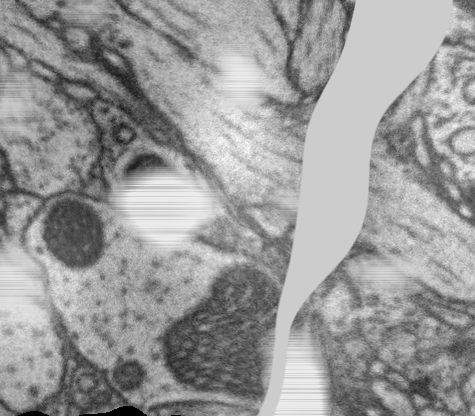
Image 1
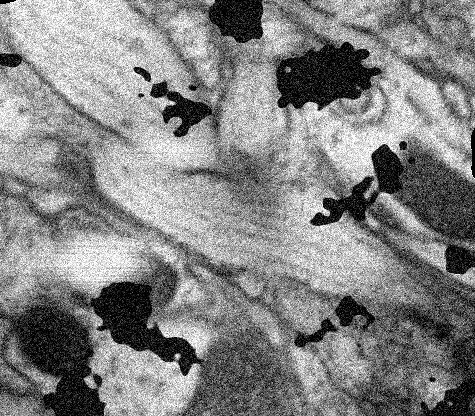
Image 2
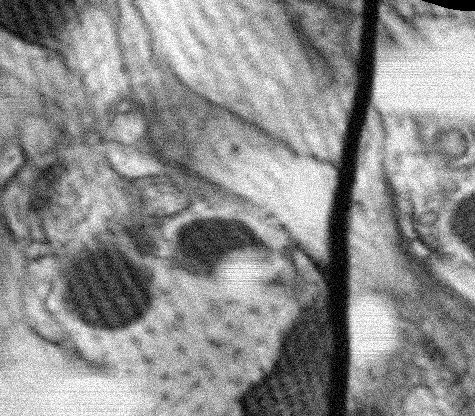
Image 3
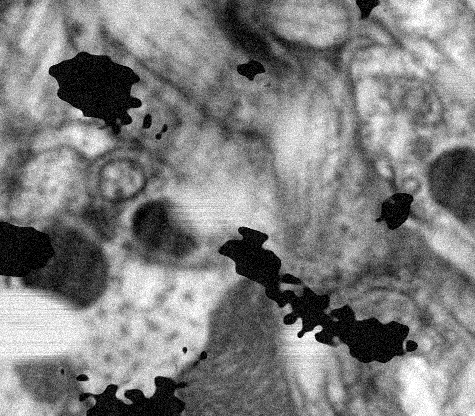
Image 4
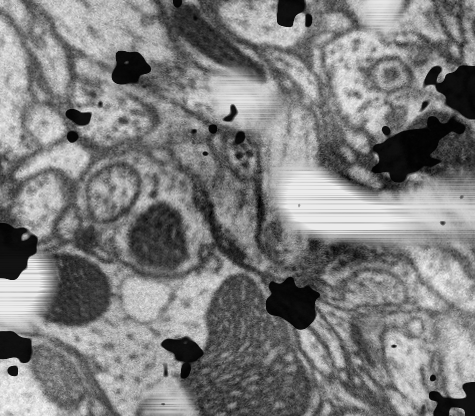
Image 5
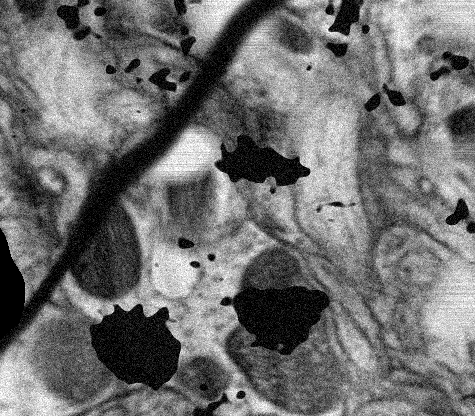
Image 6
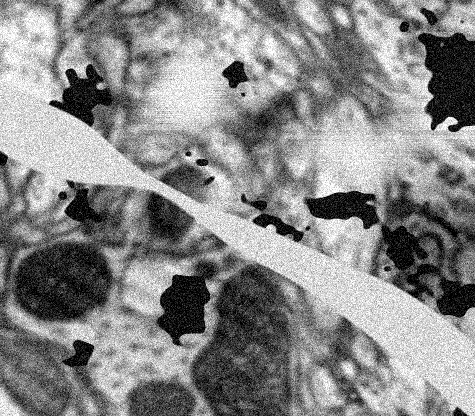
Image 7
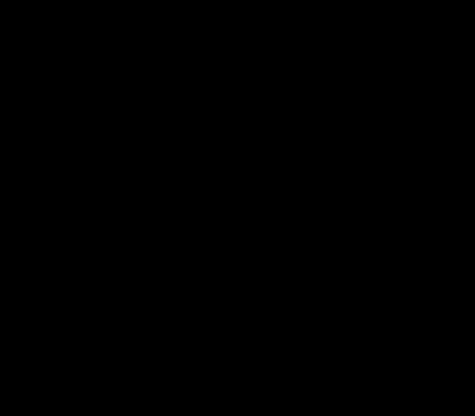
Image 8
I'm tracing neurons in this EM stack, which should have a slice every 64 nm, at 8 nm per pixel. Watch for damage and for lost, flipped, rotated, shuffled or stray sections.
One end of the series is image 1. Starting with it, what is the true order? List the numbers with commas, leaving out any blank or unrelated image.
1, 2, 3, 4, 5, 6, 7

